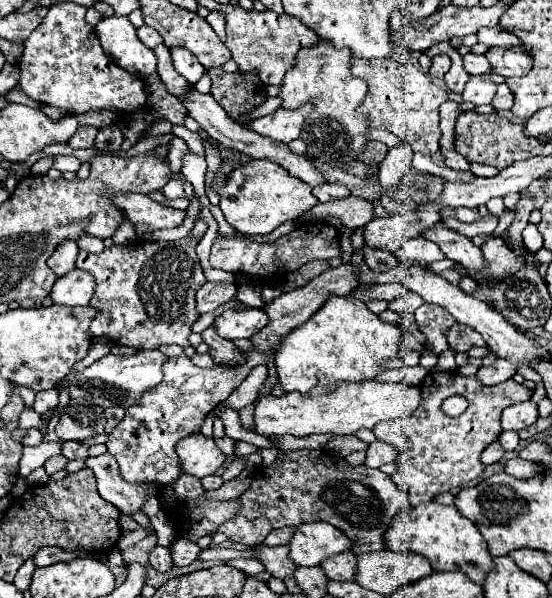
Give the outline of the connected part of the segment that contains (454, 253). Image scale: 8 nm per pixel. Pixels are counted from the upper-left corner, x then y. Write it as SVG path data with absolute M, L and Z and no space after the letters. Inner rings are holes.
M436 223L430 231L426 231L424 237L434 241L436 245L440 245L440 249L444 251L444 255L448 259L464 265L470 277L474 277L476 273L480 273L486 267L486 259L482 255L482 249L476 247L470 237L460 235L442 223Z

